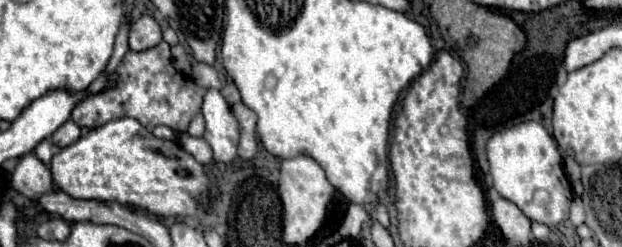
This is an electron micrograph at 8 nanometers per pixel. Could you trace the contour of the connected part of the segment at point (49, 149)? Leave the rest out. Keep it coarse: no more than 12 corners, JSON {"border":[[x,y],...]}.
{"border":[[50,139],[34,149],[44,165],[50,165],[60,147]]}

